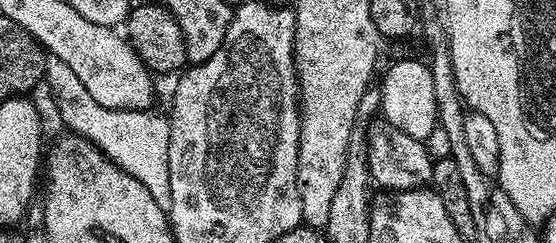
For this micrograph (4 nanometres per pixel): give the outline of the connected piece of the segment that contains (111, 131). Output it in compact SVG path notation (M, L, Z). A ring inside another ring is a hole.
M50 56L45 63L44 84L49 85L53 97L57 100L57 113L66 125L66 130L72 131L76 136L85 137L115 167L127 171L127 175L135 175L147 191L151 191L155 203L168 210L171 203L171 171L167 163L169 154L169 118L157 114L157 111L148 109L108 109L103 103L95 103L91 99L87 87L79 83L79 79L71 72L71 67L63 63L63 59Z

